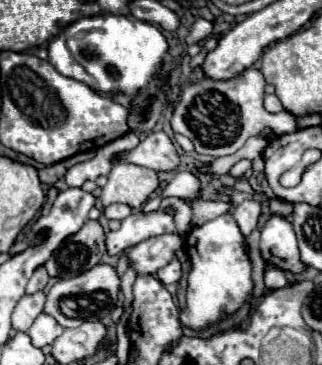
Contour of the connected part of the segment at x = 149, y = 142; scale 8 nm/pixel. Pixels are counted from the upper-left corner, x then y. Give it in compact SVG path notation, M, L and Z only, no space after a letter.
M163 130L147 134L135 150L123 154L121 158L125 162L133 162L137 166L145 166L155 172L173 172L181 162L177 148Z

